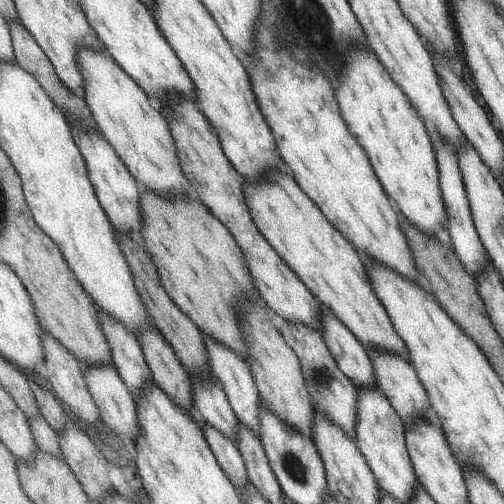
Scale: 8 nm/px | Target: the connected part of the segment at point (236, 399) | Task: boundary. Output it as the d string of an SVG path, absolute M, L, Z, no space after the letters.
M206 335L203 339L206 344L207 362L209 363L211 374L222 385L238 422L247 426L251 431L254 431L254 434L259 436L259 424L257 423L260 406L259 390L253 373L250 372L249 364L242 357L239 357L236 351L221 345L221 342L214 340L211 336Z

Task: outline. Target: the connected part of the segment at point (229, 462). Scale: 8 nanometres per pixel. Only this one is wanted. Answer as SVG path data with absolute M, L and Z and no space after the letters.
M204 421L201 422L201 429L220 468L222 468L224 474L228 476L230 482L240 492L243 486L250 482L247 480L244 461L235 442L231 438L224 436L219 430L216 430L214 426Z

